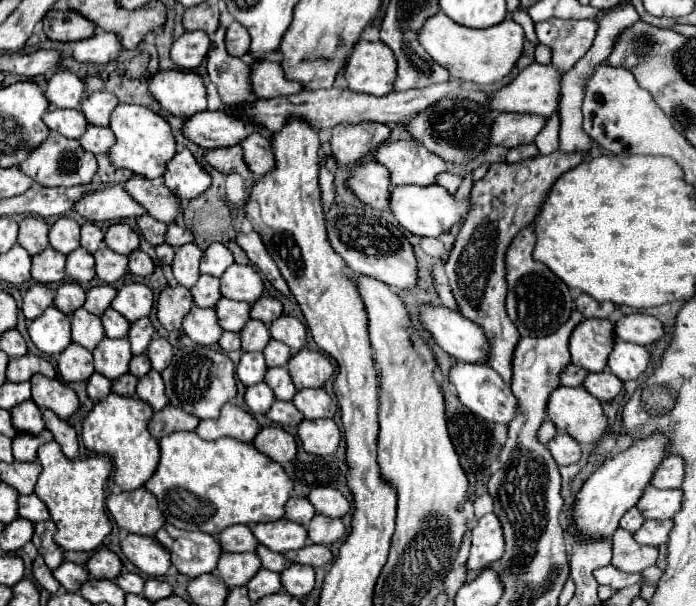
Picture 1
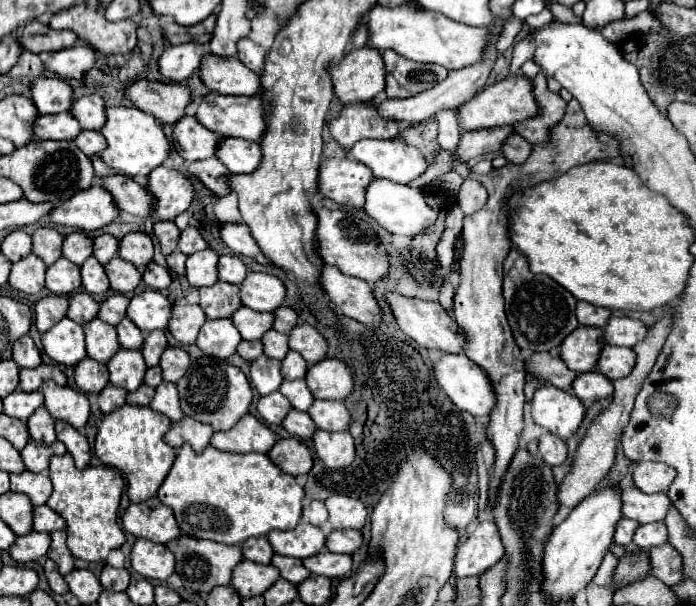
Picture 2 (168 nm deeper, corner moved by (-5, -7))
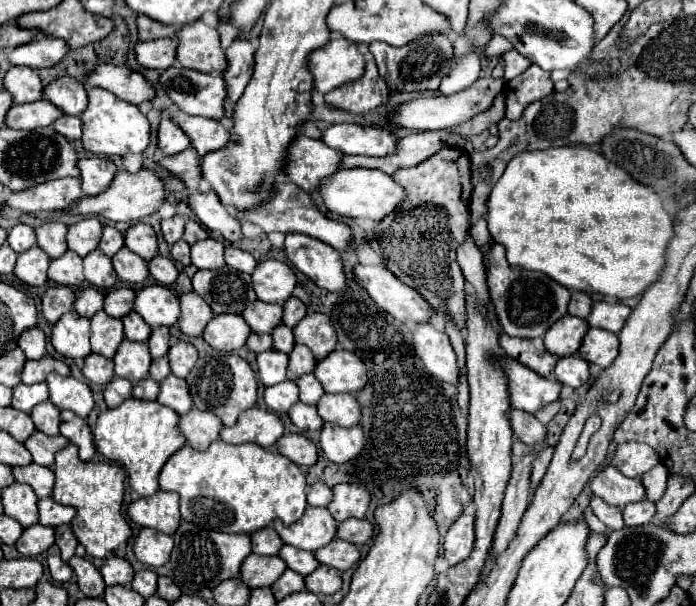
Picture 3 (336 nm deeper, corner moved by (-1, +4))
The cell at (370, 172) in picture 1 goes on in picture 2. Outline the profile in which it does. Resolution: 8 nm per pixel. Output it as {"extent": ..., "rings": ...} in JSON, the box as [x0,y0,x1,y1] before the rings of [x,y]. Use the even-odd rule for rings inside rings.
{"extent":[319,159,373,207],"rings":[[[323,159],[319,165],[319,193],[339,205],[361,207],[363,187],[371,183],[373,175],[353,159]]]}

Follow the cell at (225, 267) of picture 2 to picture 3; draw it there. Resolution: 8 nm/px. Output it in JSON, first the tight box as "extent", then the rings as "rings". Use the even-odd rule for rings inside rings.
{"extent":[225,246,257,274],"rings":[[[233,246],[225,248],[225,264],[231,266],[231,268],[235,268],[235,270],[239,270],[239,272],[249,272],[249,274],[257,266],[255,258],[249,252],[243,252],[243,250],[233,248]]]}

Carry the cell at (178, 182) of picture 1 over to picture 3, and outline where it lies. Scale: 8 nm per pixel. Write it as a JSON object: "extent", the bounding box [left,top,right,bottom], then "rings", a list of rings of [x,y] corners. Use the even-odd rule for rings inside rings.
{"extent":[71,168,167,224],"rings":[[[139,168],[139,172],[135,172],[135,174],[131,174],[127,170],[119,170],[111,188],[107,188],[105,192],[97,194],[97,196],[81,198],[77,204],[71,206],[71,212],[79,212],[83,216],[101,216],[101,218],[107,218],[113,222],[131,222],[133,224],[149,214],[155,214],[165,200],[167,200],[165,182],[159,178],[157,172],[153,172],[149,168]]]}

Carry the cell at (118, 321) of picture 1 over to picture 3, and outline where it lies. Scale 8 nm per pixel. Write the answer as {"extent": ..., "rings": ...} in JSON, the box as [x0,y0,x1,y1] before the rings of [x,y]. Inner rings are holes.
{"extent":[121,312,151,342],"rings":[[[129,312],[127,316],[121,318],[123,326],[125,326],[125,338],[135,340],[135,342],[147,342],[149,334],[151,334],[151,326],[143,322],[143,318],[137,312]]]}

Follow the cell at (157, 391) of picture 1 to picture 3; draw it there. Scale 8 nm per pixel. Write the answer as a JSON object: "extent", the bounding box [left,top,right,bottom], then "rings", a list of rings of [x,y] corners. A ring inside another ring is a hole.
{"extent":[157,374,193,414],"rings":[[[171,374],[159,386],[161,386],[159,396],[157,396],[159,404],[173,408],[177,414],[187,414],[191,410],[193,402],[191,402],[191,396],[183,378],[177,378]]]}

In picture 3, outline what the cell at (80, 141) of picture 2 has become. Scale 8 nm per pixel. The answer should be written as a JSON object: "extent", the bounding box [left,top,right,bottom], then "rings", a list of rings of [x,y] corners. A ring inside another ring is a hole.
{"extent":[53,116,83,140],"rings":[[[61,116],[61,118],[53,124],[53,128],[55,128],[59,134],[63,134],[65,138],[69,138],[69,140],[79,140],[79,136],[81,136],[81,132],[83,132],[83,122],[81,122],[79,118],[75,118],[75,116]]]}

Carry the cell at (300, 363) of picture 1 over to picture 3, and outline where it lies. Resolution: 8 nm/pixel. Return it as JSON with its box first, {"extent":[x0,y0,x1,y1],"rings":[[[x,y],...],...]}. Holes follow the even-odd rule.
{"extent":[313,350,367,394],"rings":[[[333,350],[317,362],[313,374],[323,384],[325,392],[355,394],[367,384],[365,364],[349,350]]]}

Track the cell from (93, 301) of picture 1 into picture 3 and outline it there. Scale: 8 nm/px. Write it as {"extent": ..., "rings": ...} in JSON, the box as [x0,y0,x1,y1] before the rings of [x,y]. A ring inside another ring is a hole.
{"extent":[103,288,135,318],"rings":[[[115,288],[105,296],[103,310],[113,318],[121,318],[127,312],[131,312],[133,300],[135,300],[135,292],[131,288]]]}

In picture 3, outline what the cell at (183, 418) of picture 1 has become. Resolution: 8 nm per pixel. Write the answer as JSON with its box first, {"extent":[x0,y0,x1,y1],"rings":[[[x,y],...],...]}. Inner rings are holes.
{"extent":[177,408,223,450],"rings":[[[193,408],[179,418],[177,428],[191,448],[205,450],[213,440],[219,438],[219,430],[223,428],[223,424],[215,414]]]}

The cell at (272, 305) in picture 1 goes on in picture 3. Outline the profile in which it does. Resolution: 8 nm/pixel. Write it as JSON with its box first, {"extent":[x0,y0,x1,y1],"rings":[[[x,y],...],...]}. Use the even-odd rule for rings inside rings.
{"extent":[283,296,307,328],"rings":[[[291,296],[291,298],[287,298],[283,302],[283,324],[285,326],[293,328],[305,314],[307,314],[307,308],[305,308],[305,304],[299,298]]]}

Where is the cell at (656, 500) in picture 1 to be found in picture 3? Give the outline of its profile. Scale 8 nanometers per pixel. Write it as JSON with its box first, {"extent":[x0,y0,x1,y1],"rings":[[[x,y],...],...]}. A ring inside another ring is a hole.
{"extent":[591,466,647,508],"rings":[[[607,466],[603,472],[599,472],[591,480],[591,490],[595,496],[603,498],[607,504],[613,504],[619,508],[647,498],[645,486],[641,484],[641,480],[627,478],[613,466]]]}

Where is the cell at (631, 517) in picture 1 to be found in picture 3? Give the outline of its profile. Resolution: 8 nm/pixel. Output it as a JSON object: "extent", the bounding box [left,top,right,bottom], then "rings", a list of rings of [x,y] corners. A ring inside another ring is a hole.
{"extent":[589,496,625,530],"rings":[[[593,496],[589,506],[591,506],[593,514],[595,514],[609,530],[621,530],[621,528],[625,528],[621,508],[607,504],[607,502],[605,502],[603,498],[599,498],[599,496]]]}

